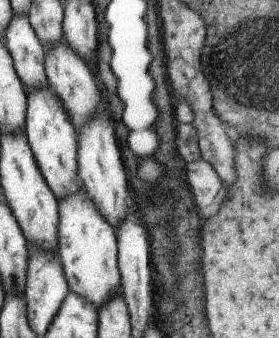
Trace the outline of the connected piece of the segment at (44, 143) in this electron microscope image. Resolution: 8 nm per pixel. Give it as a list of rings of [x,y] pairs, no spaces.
[[[49,85],[39,91],[29,93],[26,97],[25,133],[43,179],[57,199],[81,191],[84,187],[79,179],[79,173],[77,173],[79,171],[79,165],[77,165],[77,157],[79,157],[77,155],[78,133],[65,111],[65,107],[63,107],[61,99],[51,91]]]

